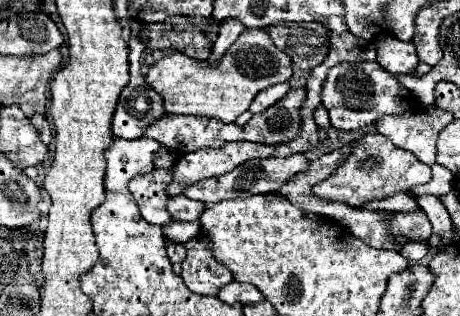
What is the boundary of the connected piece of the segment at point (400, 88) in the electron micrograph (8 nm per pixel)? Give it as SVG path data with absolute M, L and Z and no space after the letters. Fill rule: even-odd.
M376 61L370 63L340 63L328 71L322 89L322 105L330 113L330 123L342 131L354 131L376 123L386 115L400 115L414 103L412 93Z

